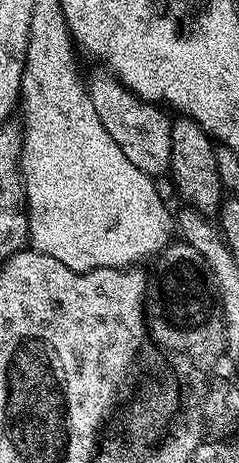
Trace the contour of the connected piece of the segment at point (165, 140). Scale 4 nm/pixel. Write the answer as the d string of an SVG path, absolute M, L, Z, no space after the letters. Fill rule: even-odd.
M100 70L96 77L87 81L88 96L94 102L94 110L98 110L98 118L102 118L102 126L106 126L106 134L118 142L122 154L133 166L138 166L142 174L153 178L167 177L170 172L170 150L172 139L170 130L172 120L163 107L135 96L128 87L117 80L111 72Z

